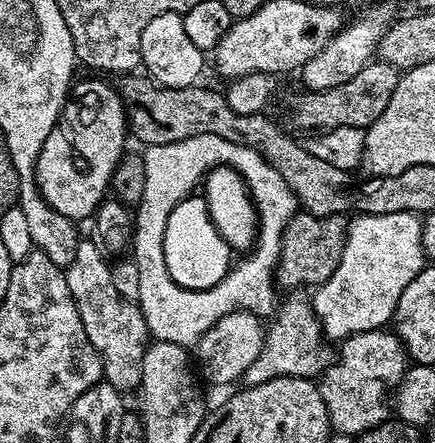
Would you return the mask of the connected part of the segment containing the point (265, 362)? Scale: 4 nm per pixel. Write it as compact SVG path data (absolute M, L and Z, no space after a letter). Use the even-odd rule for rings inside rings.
M297 290L280 301L267 331L264 333L265 345L261 347L259 358L247 366L241 375L240 383L244 387L259 386L259 382L271 382L276 376L304 376L306 378L320 377L321 373L331 363L331 352L321 348L323 333L321 322L313 310L310 297L304 296L304 291Z

